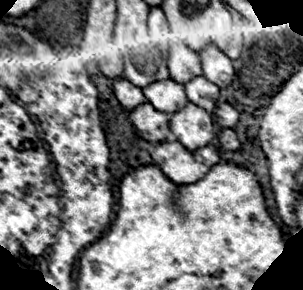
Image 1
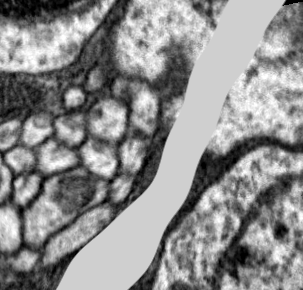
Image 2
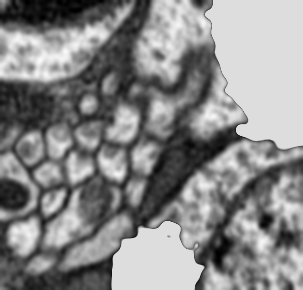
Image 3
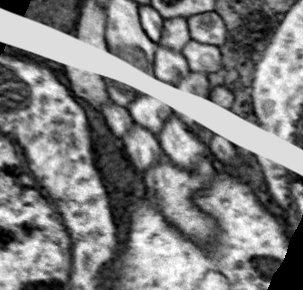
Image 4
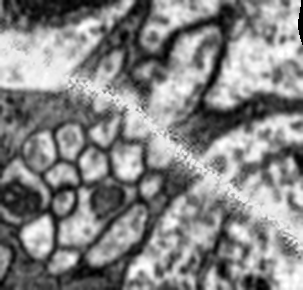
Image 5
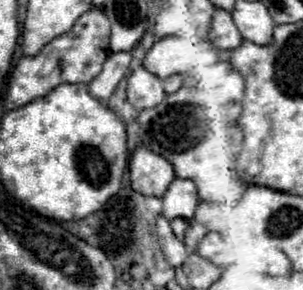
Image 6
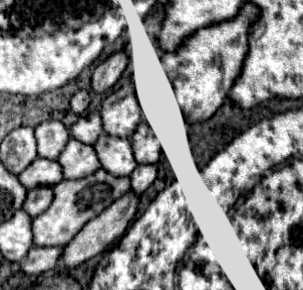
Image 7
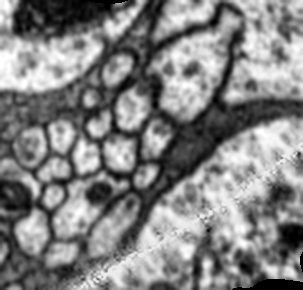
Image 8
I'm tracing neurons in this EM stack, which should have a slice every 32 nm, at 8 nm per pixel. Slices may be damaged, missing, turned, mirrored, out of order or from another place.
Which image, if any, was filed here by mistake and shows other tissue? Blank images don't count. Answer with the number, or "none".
6

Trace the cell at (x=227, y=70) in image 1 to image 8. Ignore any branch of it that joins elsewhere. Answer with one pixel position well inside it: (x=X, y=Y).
(x=62, y=133)

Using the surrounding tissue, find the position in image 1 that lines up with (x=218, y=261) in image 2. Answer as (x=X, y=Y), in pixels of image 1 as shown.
(x=41, y=120)

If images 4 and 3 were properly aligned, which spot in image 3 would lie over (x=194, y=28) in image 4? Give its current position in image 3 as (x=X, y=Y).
(x=36, y=158)

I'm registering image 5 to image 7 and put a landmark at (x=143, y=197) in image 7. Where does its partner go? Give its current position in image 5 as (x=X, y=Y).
(x=155, y=201)

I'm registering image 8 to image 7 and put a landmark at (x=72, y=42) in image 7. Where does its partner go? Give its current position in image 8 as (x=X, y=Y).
(x=75, y=43)

